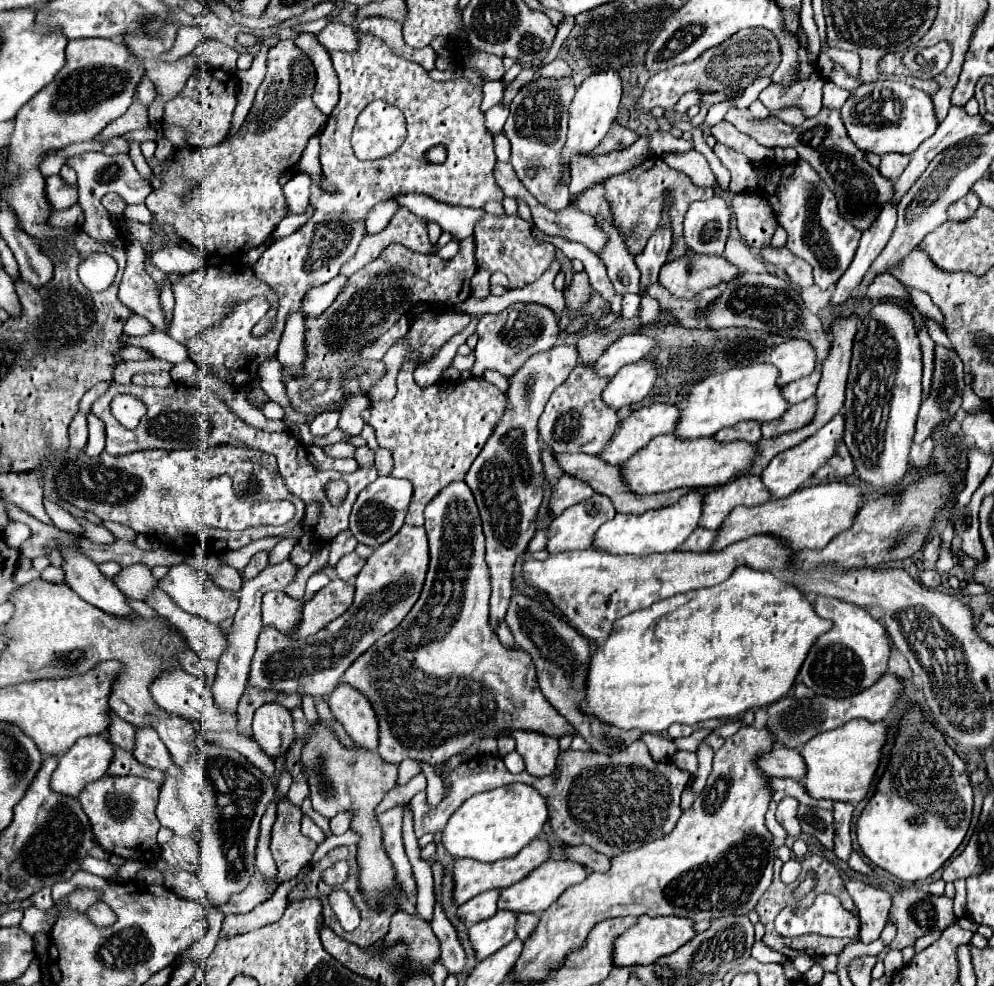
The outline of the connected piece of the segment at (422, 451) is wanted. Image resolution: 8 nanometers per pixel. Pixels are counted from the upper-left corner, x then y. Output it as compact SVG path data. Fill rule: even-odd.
M410 351L400 367L398 379L396 379L396 397L392 401L380 401L370 403L372 417L368 419L368 425L374 427L380 447L386 447L394 455L394 469L392 475L400 479L408 479L414 487L412 501L406 513L408 525L424 525L424 507L436 497L438 491L442 491L452 481L462 481L468 467L476 459L476 455L482 451L488 435L492 435L492 427L496 427L496 419L504 415L504 393L478 377L468 377L458 383L436 383L426 389L420 389L416 381L412 379L412 371L418 367L418 353Z

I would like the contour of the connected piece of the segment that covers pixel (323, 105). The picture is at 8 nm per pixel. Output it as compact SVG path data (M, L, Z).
M310 33L298 35L294 43L310 57L316 69L316 87L312 93L312 101L324 115L330 115L338 103L338 79L332 61L328 59L328 51L320 47L320 43L316 43L316 35Z

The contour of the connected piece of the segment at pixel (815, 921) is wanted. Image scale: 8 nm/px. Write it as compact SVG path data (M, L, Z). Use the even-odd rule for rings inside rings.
M822 893L816 897L812 907L794 913L786 907L776 917L776 931L784 937L796 937L806 933L818 933L824 937L854 937L860 931L856 915L846 911L838 897Z

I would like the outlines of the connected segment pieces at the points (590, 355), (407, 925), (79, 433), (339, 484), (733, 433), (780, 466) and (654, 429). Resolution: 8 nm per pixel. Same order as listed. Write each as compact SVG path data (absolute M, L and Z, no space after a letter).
M606 331L606 333L584 333L580 335L578 353L584 363L592 363L596 357L600 357L600 351L608 347L616 337L620 337L622 331Z
M394 913L392 923L390 923L390 933L386 935L384 941L376 943L376 947L384 945L394 945L396 941L406 939L408 945L408 957L412 965L416 967L432 967L436 957L440 955L440 943L436 935L432 933L432 927L424 923L418 915L408 915L408 913Z
M76 413L70 423L70 445L76 449L84 449L88 441L88 427L86 427L86 413Z
M330 481L324 487L324 493L332 505L340 505L348 493L348 483L344 481Z
M738 423L736 427L730 427L730 429L724 429L724 431L718 431L714 435L716 441L720 443L730 443L730 441L748 441L748 443L756 443L760 441L760 423Z
M836 415L832 421L828 421L820 431L816 431L812 437L808 437L804 443L788 449L788 451L782 451L780 455L776 455L768 467L762 471L760 479L764 483L764 487L772 493L772 497L776 499L782 499L782 497L788 497L792 495L794 491L798 491L802 487L802 483L810 481L814 471L820 469L828 457L832 457L836 453L836 443L842 439L842 433L844 433L844 417L842 415Z
M666 403L630 411L630 415L618 423L612 439L606 443L598 457L608 465L624 463L644 445L648 445L656 435L670 433L672 423L676 423L676 411L678 407Z

